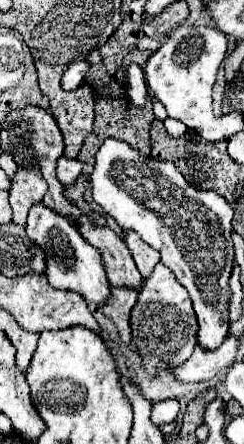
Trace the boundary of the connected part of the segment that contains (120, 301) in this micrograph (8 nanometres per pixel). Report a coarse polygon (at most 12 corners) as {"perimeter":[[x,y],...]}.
{"perimeter":[[115,288],[105,300],[109,316],[129,346],[129,312],[137,302],[135,288]]}

